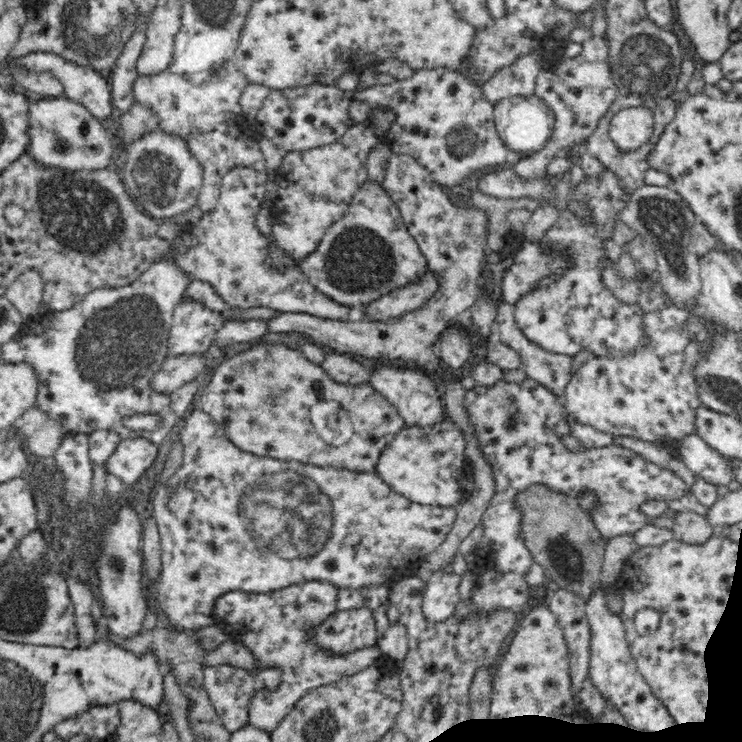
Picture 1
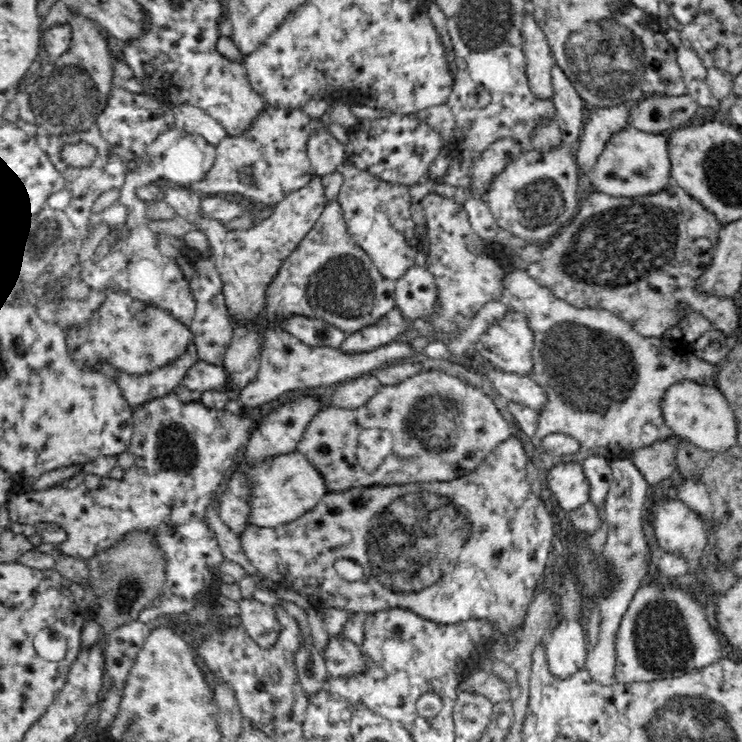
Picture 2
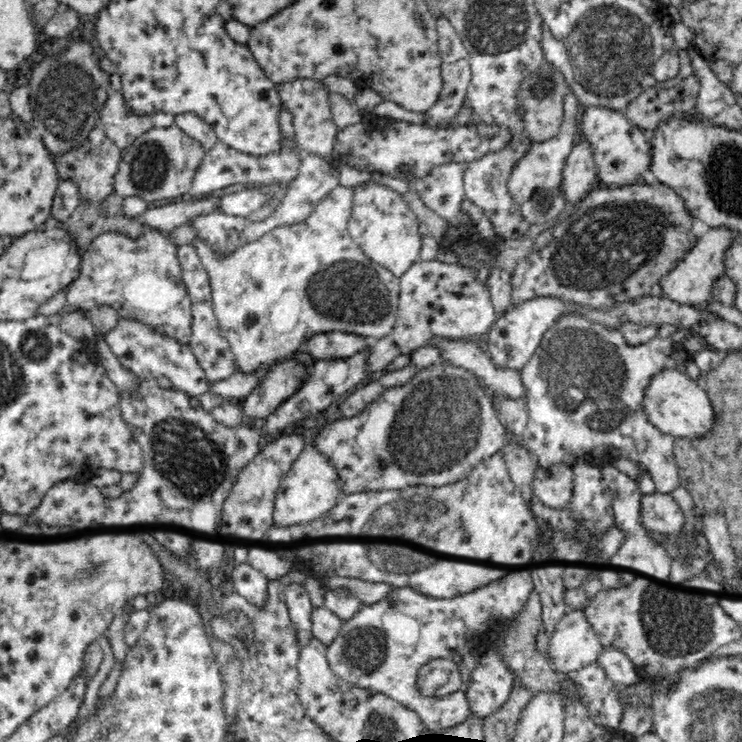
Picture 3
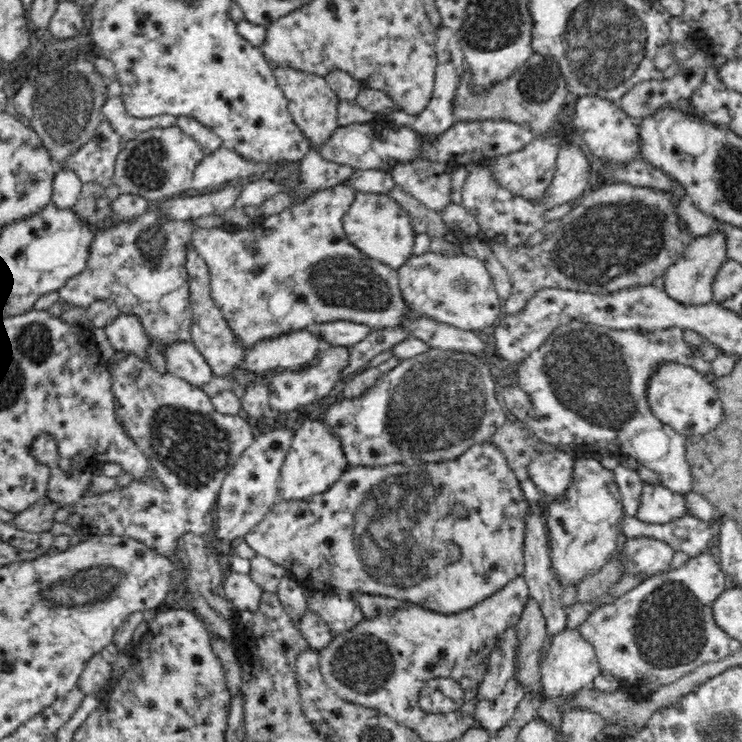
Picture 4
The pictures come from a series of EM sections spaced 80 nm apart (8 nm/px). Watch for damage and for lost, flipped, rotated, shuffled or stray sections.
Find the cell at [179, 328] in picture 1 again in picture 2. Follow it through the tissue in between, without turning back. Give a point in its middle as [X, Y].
[507, 347]

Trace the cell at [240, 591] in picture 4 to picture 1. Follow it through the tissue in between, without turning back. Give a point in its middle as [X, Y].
[439, 598]

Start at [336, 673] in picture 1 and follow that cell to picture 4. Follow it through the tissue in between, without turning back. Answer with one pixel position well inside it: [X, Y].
[380, 666]

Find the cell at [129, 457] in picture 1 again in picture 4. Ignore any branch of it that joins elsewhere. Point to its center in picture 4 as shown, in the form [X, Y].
[551, 473]

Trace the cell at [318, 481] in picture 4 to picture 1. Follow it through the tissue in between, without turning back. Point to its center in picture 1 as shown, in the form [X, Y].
[423, 464]

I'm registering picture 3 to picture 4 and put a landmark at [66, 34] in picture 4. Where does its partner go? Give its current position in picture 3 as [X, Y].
[68, 35]

